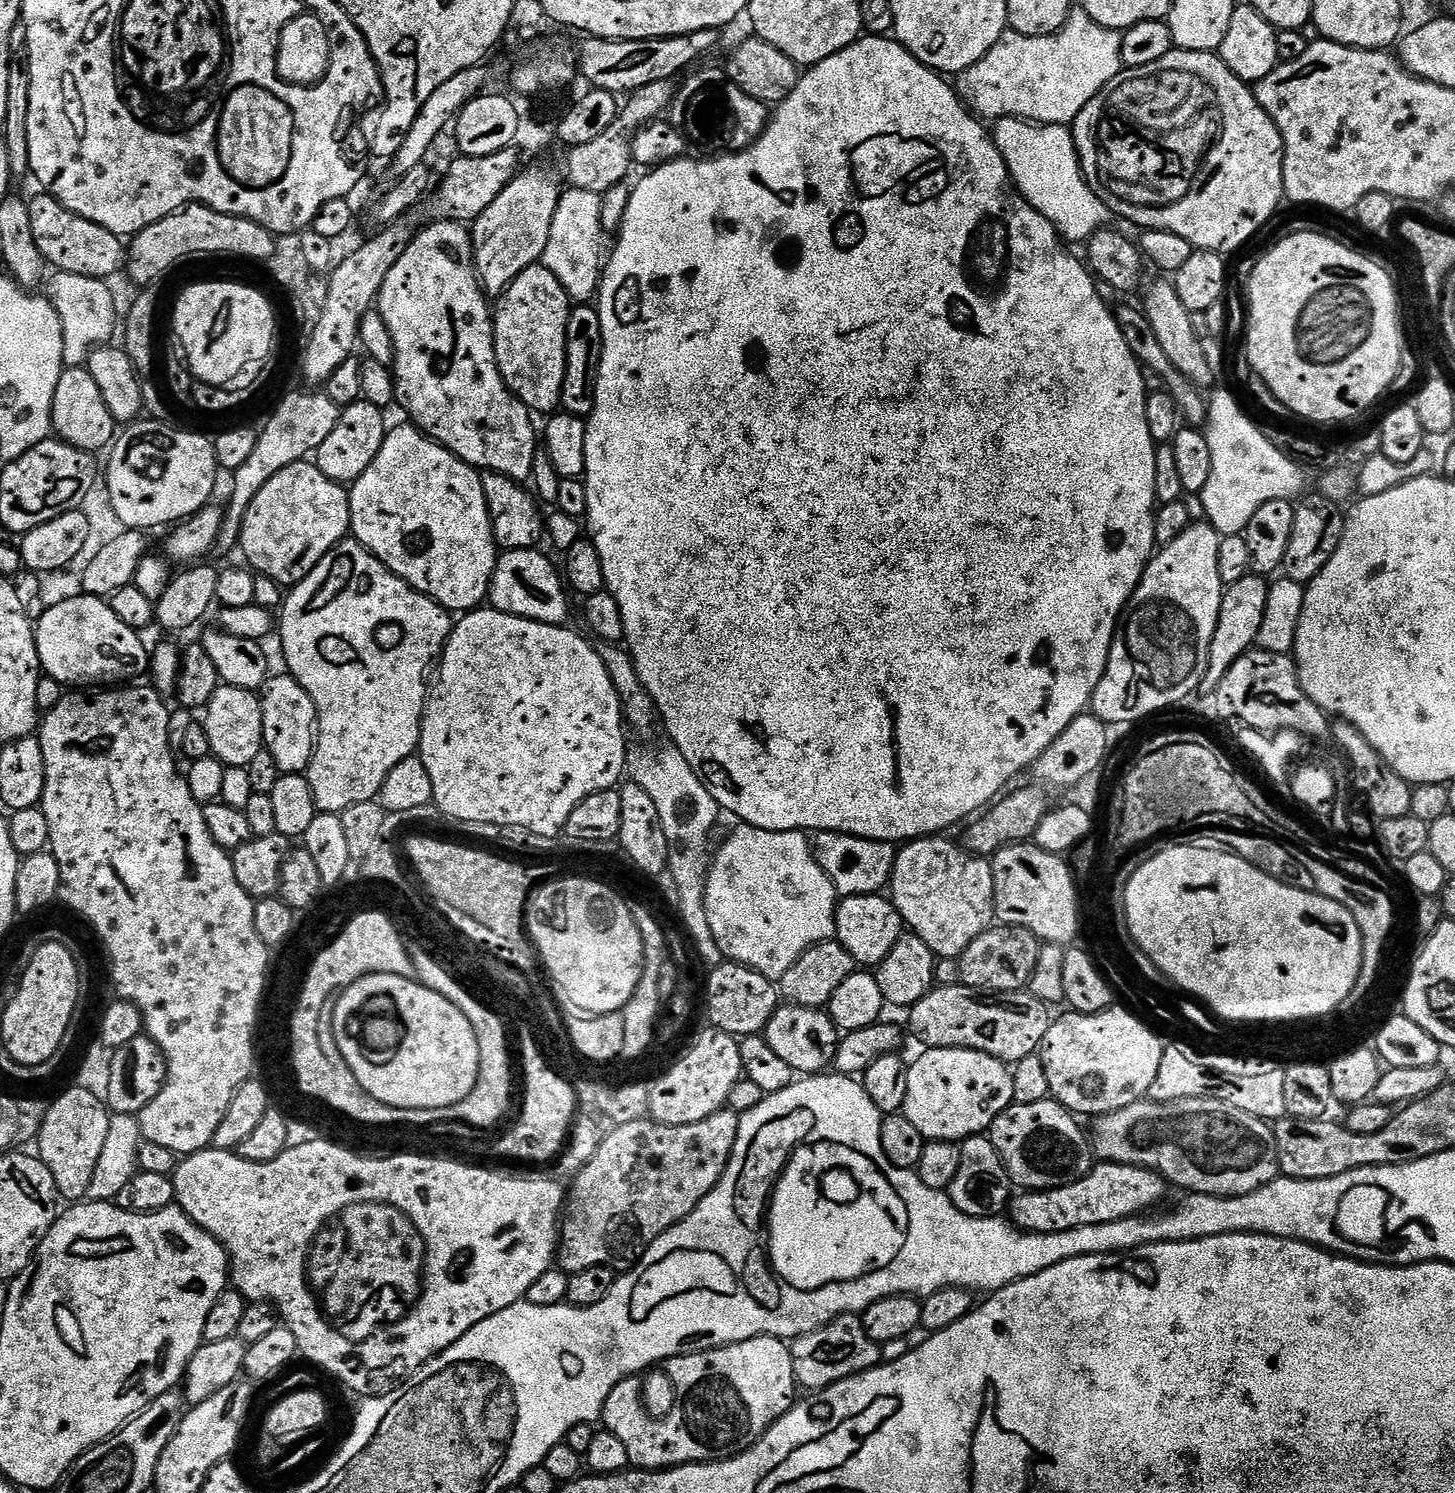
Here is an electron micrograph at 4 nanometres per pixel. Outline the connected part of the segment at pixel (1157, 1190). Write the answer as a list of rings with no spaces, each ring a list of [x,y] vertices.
[[[1100,1162],[1086,1178],[1067,1184],[1065,1188],[1056,1188],[1053,1192],[1025,1191],[1017,1195],[1010,1204],[1010,1220],[1023,1231],[1042,1234],[1110,1224],[1147,1213],[1147,1208],[1154,1207],[1163,1198],[1164,1188],[1166,1189],[1164,1177],[1148,1168]]]

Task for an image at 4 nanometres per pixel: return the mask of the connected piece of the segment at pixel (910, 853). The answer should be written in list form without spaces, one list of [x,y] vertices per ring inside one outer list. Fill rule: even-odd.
[[[937,834],[913,840],[897,851],[890,899],[904,919],[907,931],[922,938],[936,957],[954,960],[974,938],[993,927],[994,878],[987,859],[974,856],[959,843],[951,844],[944,839],[948,838]]]

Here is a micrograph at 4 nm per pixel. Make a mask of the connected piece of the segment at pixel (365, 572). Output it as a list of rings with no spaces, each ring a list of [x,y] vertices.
[[[345,538],[335,548],[324,555],[322,562],[306,574],[297,584],[291,585],[292,592],[283,597],[282,607],[278,612],[278,632],[280,628],[280,648],[284,651],[284,660],[288,663],[287,671],[310,694],[316,707],[316,746],[312,750],[312,760],[308,763],[307,777],[310,790],[314,794],[317,813],[339,814],[350,806],[358,806],[362,802],[376,800],[380,788],[386,782],[390,770],[398,766],[406,757],[413,755],[420,747],[420,723],[424,720],[424,705],[430,695],[430,684],[424,679],[428,676],[428,667],[433,667],[434,661],[443,653],[444,645],[448,643],[448,633],[454,627],[451,615],[440,604],[415,592],[405,580],[398,578],[384,563],[373,554],[367,552],[354,538]]]

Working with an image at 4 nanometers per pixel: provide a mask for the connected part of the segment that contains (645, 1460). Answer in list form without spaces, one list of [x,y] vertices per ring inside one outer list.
[[[759,1336],[746,1342],[727,1344],[725,1348],[712,1348],[709,1352],[693,1352],[691,1356],[675,1356],[639,1376],[626,1376],[622,1382],[618,1382],[618,1386],[614,1386],[614,1390],[610,1390],[610,1398],[606,1398],[604,1403],[602,1424],[607,1432],[618,1438],[618,1442],[622,1442],[622,1446],[626,1448],[629,1465],[633,1469],[659,1472],[666,1468],[680,1468],[683,1464],[714,1464],[717,1460],[729,1460],[740,1456],[745,1450],[755,1446],[767,1434],[770,1426],[774,1426],[774,1422],[778,1422],[778,1418],[785,1416],[793,1404],[797,1403],[796,1392],[798,1393],[798,1385],[792,1365],[791,1347],[774,1336]]]

